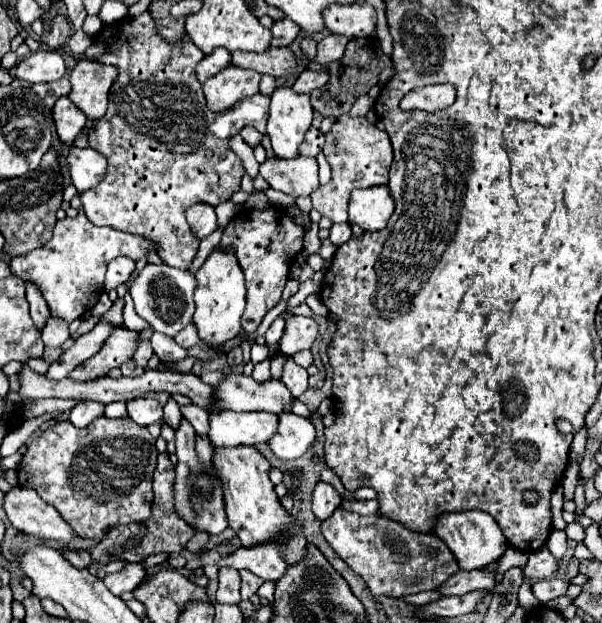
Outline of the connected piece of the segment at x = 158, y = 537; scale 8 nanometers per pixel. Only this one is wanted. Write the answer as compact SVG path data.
M159 453L157 459L157 469L153 475L153 491L155 491L155 503L153 503L153 517L147 523L131 523L131 525L119 525L113 527L107 533L107 539L103 539L103 543L87 549L87 551L67 551L65 559L83 569L95 561L103 561L103 563L111 563L117 559L129 561L129 563L139 563L141 559L149 557L149 555L157 555L157 553L167 553L167 555L179 555L187 541L195 535L195 527L191 523L187 523L175 509L175 467L169 461L169 453Z

